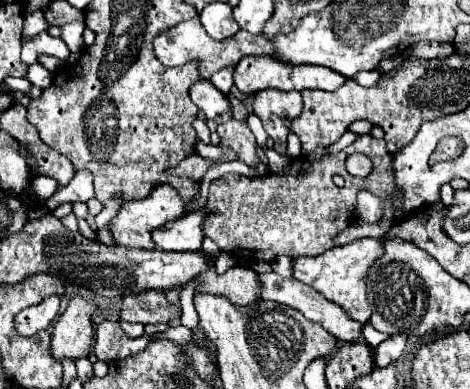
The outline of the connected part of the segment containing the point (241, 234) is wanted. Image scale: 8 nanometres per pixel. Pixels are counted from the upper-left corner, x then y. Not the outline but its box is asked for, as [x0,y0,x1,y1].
[204,135,394,261]

